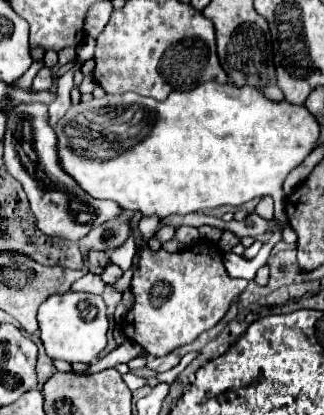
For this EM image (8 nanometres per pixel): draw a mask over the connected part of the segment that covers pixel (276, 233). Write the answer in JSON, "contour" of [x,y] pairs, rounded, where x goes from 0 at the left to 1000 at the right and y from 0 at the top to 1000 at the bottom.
{"contour":[[[846,554],[833,578],[815,586],[802,607],[787,622],[775,624],[775,629],[750,624],[744,614],[725,614],[725,610],[701,605],[701,610],[688,614],[688,639],[694,639],[701,658],[707,658],[713,667],[725,667],[725,672],[762,672],[762,677],[775,677],[775,672],[787,667],[793,648],[812,643],[812,634],[821,634],[827,627],[840,598],[867,578],[870,559],[864,554]]]}

